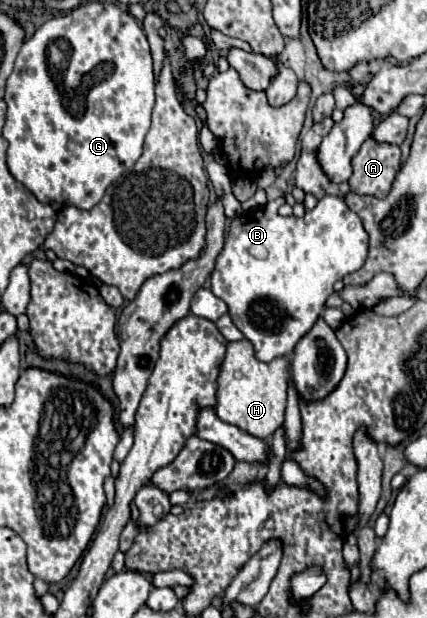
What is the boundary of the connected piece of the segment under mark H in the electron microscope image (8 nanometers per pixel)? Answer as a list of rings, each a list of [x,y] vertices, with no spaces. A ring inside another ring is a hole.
[[[246,338],[228,342],[226,356],[218,374],[218,390],[214,412],[222,422],[238,426],[240,430],[270,440],[272,434],[284,424],[286,410],[286,388],[288,388],[288,366],[286,358],[274,358],[272,362],[258,362],[254,348]]]

